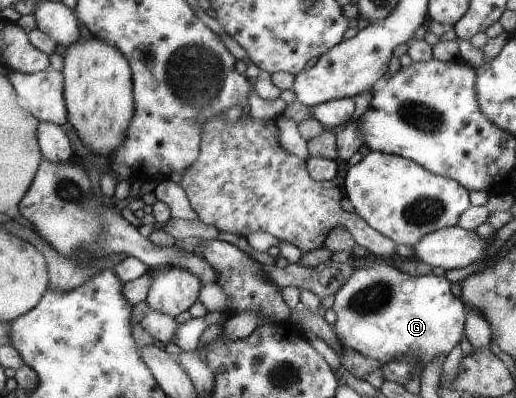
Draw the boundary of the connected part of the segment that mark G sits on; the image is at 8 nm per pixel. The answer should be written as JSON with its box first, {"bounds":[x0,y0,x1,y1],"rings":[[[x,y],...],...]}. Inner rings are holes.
{"bounds":[330,260,467,367],"rings":[[[382,260],[372,262],[372,264],[368,264],[368,266],[355,268],[355,271],[350,275],[350,278],[348,278],[348,280],[333,294],[333,296],[334,300],[331,309],[336,315],[336,320],[334,325],[330,326],[334,329],[337,341],[341,344],[342,348],[351,348],[352,350],[359,352],[362,356],[377,360],[378,362],[381,362],[381,364],[397,360],[398,357],[406,355],[407,357],[416,359],[422,367],[427,365],[435,356],[441,353],[446,354],[450,352],[453,346],[459,344],[460,334],[467,316],[466,306],[464,306],[463,301],[454,298],[450,291],[450,282],[446,281],[443,277],[432,273],[422,276],[410,276],[406,273],[400,272],[395,264],[382,262]]]}

